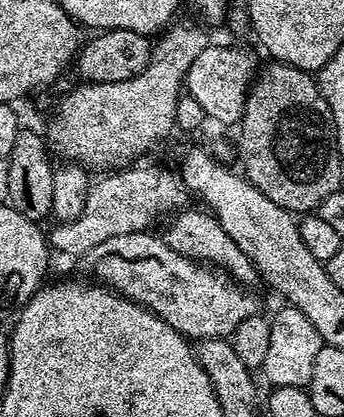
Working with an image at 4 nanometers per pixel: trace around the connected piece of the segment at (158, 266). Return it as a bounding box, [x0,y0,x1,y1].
[82,231,261,339]

